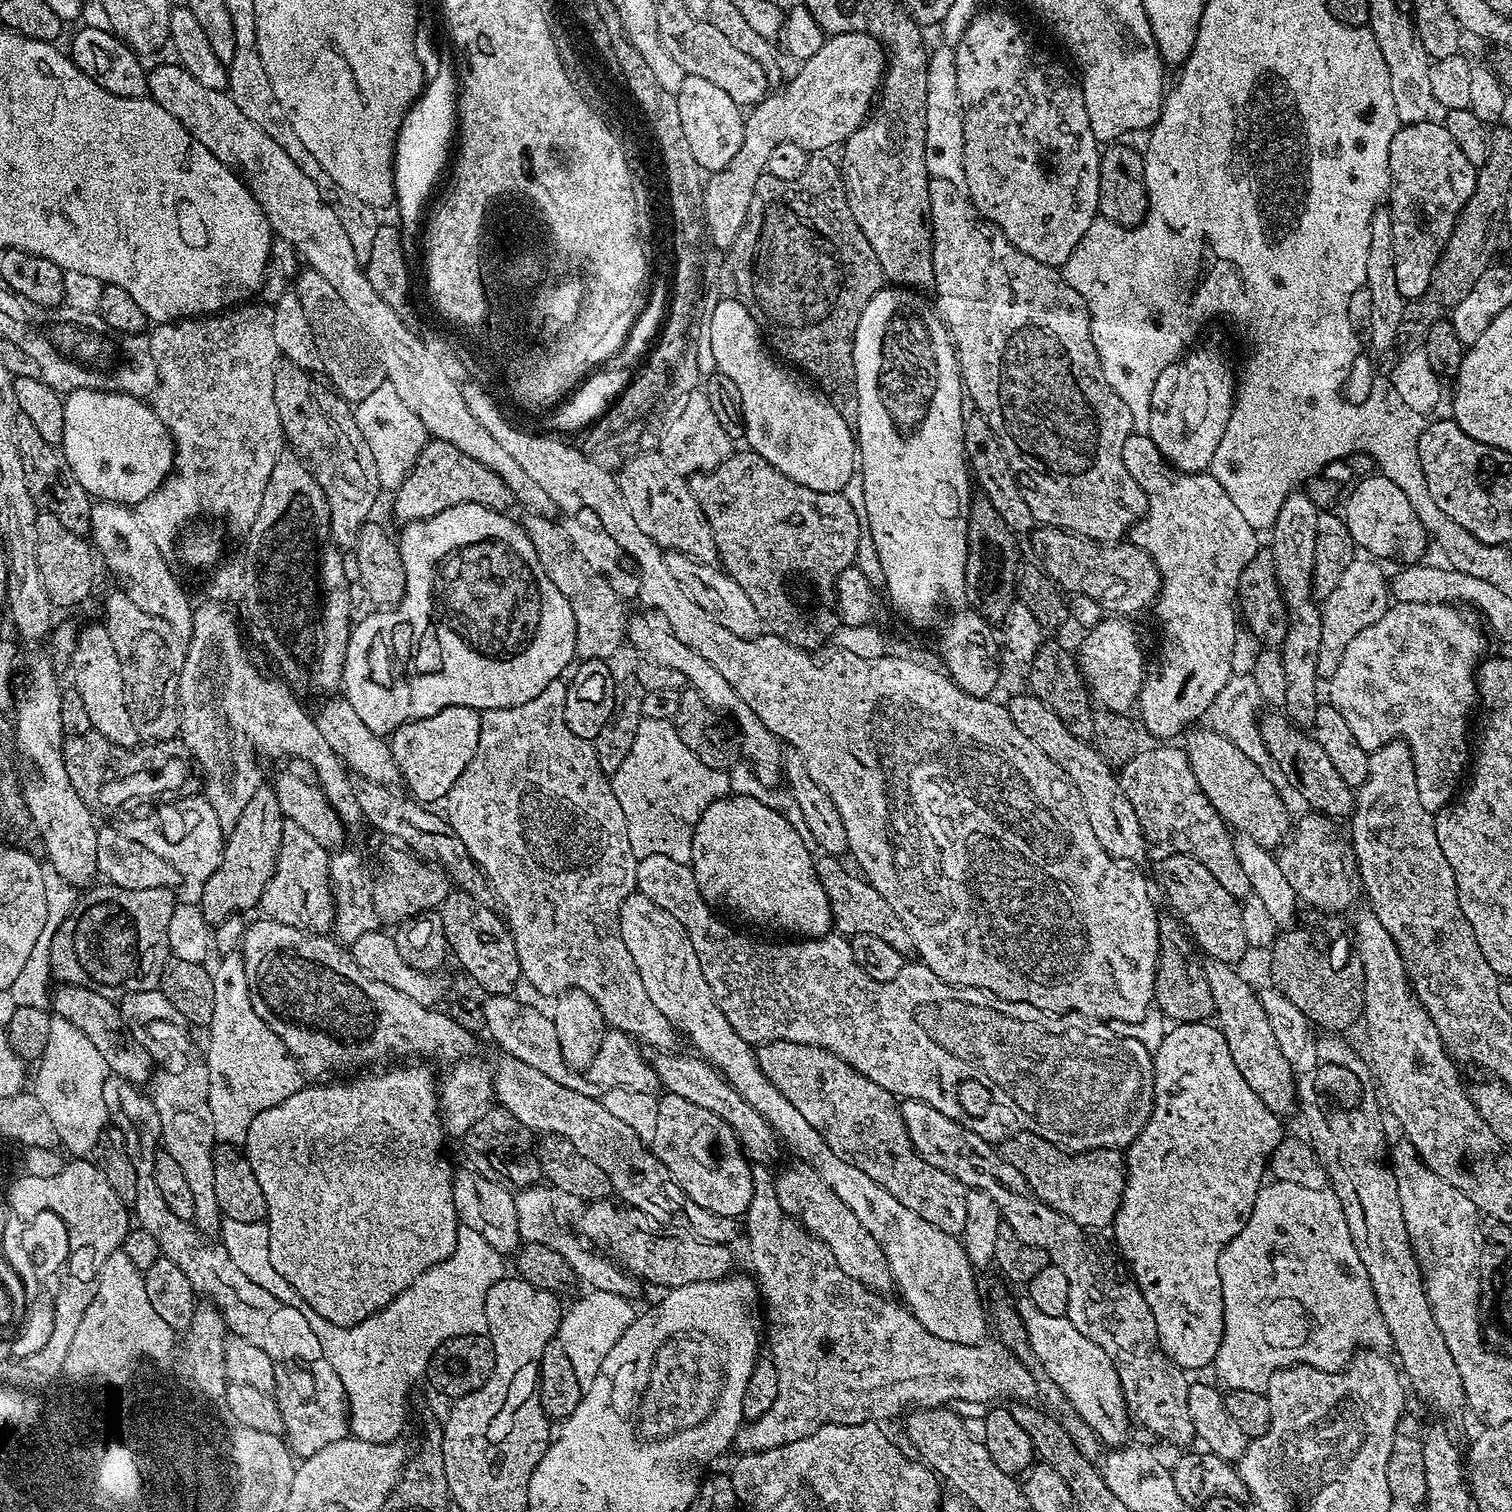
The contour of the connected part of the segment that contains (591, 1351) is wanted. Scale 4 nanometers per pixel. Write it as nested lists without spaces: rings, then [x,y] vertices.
[[[595,1290],[585,1293],[581,1300],[574,1301],[569,1308],[567,1305],[562,1312],[562,1339],[566,1346],[566,1358],[570,1358],[570,1366],[574,1366],[574,1375],[581,1389],[588,1388],[590,1382],[594,1382],[594,1374],[598,1374],[602,1358],[606,1358],[606,1354],[614,1350],[614,1342],[622,1338],[624,1331],[620,1320],[629,1319],[629,1301],[625,1297]]]

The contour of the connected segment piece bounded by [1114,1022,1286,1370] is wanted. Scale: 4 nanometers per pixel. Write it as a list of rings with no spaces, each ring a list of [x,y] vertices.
[[[1201,1022],[1199,1024],[1176,1024],[1173,1027],[1173,1032],[1170,1030],[1164,1032],[1162,1044],[1158,1046],[1158,1050],[1154,1054],[1152,1069],[1154,1070],[1154,1102],[1152,1103],[1152,1113],[1146,1122],[1146,1126],[1138,1134],[1138,1138],[1134,1138],[1134,1142],[1129,1144],[1126,1149],[1126,1175],[1124,1178],[1124,1193],[1122,1194],[1122,1202],[1120,1209],[1114,1221],[1114,1229],[1116,1228],[1116,1240],[1114,1239],[1115,1247],[1118,1249],[1124,1262],[1128,1265],[1133,1279],[1136,1280],[1137,1286],[1140,1287],[1142,1294],[1146,1298],[1146,1303],[1150,1306],[1150,1310],[1154,1314],[1154,1322],[1160,1328],[1160,1346],[1164,1352],[1175,1362],[1178,1367],[1191,1370],[1191,1368],[1204,1368],[1213,1363],[1218,1354],[1218,1346],[1222,1346],[1222,1330],[1224,1329],[1224,1307],[1222,1306],[1222,1278],[1218,1278],[1218,1258],[1222,1254],[1222,1250],[1234,1238],[1238,1238],[1238,1234],[1242,1234],[1242,1226],[1246,1226],[1246,1222],[1250,1222],[1250,1214],[1254,1210],[1254,1202],[1259,1194],[1262,1181],[1266,1176],[1266,1165],[1269,1163],[1272,1151],[1278,1146],[1278,1142],[1284,1139],[1286,1129],[1283,1128],[1281,1117],[1275,1116],[1272,1111],[1266,1106],[1266,1102],[1262,1102],[1262,1098],[1258,1098],[1258,1094],[1254,1094],[1254,1090],[1250,1090],[1250,1086],[1246,1086],[1246,1078],[1242,1078],[1242,1074],[1238,1074],[1238,1066],[1234,1066],[1234,1058],[1230,1058],[1230,1046],[1226,1046],[1226,1038],[1220,1032],[1219,1027],[1212,1022]]]

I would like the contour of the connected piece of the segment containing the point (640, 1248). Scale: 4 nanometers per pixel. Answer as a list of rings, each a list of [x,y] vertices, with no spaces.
[[[596,1198],[585,1203],[575,1217],[574,1228],[593,1249],[610,1254],[611,1259],[635,1276],[637,1281],[648,1279],[650,1283],[657,1284],[660,1290],[671,1290],[690,1282],[723,1280],[733,1271],[733,1249],[729,1245],[699,1240],[684,1226],[648,1232],[642,1210],[627,1206],[615,1208],[612,1202],[608,1198]]]

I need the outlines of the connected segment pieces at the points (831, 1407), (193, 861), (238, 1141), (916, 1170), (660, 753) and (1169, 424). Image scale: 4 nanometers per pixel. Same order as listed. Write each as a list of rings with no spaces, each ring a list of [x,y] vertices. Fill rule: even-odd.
[[[756,1166],[752,1169],[753,1174],[753,1197],[750,1200],[749,1208],[747,1212],[742,1217],[742,1228],[743,1231],[746,1233],[746,1240],[748,1236],[748,1256],[750,1259],[752,1259],[752,1268],[751,1271],[754,1273],[754,1279],[758,1285],[758,1292],[759,1295],[762,1297],[762,1300],[765,1300],[766,1303],[768,1303],[768,1320],[770,1323],[772,1323],[772,1329],[769,1330],[769,1332],[766,1332],[766,1336],[768,1339],[768,1336],[770,1339],[772,1339],[772,1353],[770,1353],[770,1359],[772,1361],[772,1364],[775,1366],[777,1370],[777,1376],[778,1376],[778,1396],[774,1400],[774,1404],[770,1408],[770,1410],[767,1410],[765,1414],[763,1414],[762,1417],[758,1418],[757,1420],[750,1420],[740,1425],[739,1430],[736,1432],[736,1438],[734,1441],[734,1448],[737,1453],[740,1454],[747,1454],[749,1452],[769,1452],[770,1450],[774,1450],[778,1446],[786,1446],[790,1442],[798,1442],[802,1438],[806,1438],[810,1434],[814,1434],[814,1430],[818,1430],[822,1426],[826,1426],[827,1424],[870,1424],[873,1422],[885,1422],[884,1420],[892,1420],[897,1416],[897,1418],[903,1417],[905,1413],[909,1411],[909,1409],[917,1409],[917,1408],[937,1408],[939,1406],[948,1406],[951,1405],[953,1402],[951,1400],[965,1400],[968,1404],[984,1404],[987,1405],[989,1402],[1000,1402],[1003,1400],[1000,1400],[1003,1398],[1003,1396],[1017,1396],[1015,1399],[1020,1402],[1032,1402],[1037,1399],[1038,1393],[1036,1390],[1036,1383],[1034,1382],[1034,1378],[1032,1377],[1031,1370],[1027,1369],[1026,1366],[1022,1364],[1014,1356],[1014,1354],[1010,1351],[1010,1349],[1007,1348],[1002,1343],[999,1342],[992,1342],[992,1344],[988,1344],[989,1342],[981,1342],[979,1344],[959,1344],[958,1342],[946,1342],[946,1338],[934,1338],[934,1334],[930,1334],[930,1330],[926,1330],[924,1327],[921,1326],[915,1320],[915,1318],[912,1317],[911,1311],[899,1299],[896,1300],[888,1300],[892,1299],[889,1298],[885,1293],[883,1292],[873,1292],[872,1289],[867,1288],[866,1286],[862,1286],[862,1282],[858,1282],[854,1278],[850,1278],[850,1274],[845,1274],[842,1271],[842,1266],[838,1266],[838,1261],[834,1259],[834,1254],[830,1254],[830,1246],[826,1246],[826,1242],[822,1242],[817,1236],[814,1234],[810,1234],[808,1231],[806,1231],[801,1224],[798,1223],[797,1220],[795,1220],[794,1217],[792,1217],[790,1214],[786,1214],[786,1210],[782,1210],[781,1203],[778,1202],[778,1194],[776,1193],[776,1182],[773,1176],[773,1173],[770,1171],[768,1173],[769,1169],[764,1166]]]
[[[181,795],[173,804],[162,805],[149,816],[140,816],[130,821],[128,825],[123,825],[122,831],[134,838],[134,842],[142,842],[146,850],[154,850],[154,854],[166,858],[166,862],[170,862],[170,866],[174,866],[174,870],[178,870],[185,881],[193,880],[193,885],[199,886],[214,874],[214,870],[218,870],[222,862],[226,830],[218,822],[214,806],[210,806],[203,795],[188,795]]]
[[[239,955],[223,957],[214,968],[214,1018],[206,1029],[208,1060],[212,1081],[208,1085],[210,1114],[214,1114],[214,1134],[221,1144],[243,1145],[250,1122],[262,1110],[286,1102],[302,1087],[302,1073],[286,1050],[282,1038],[254,1014],[248,989],[248,970]]]
[[[775,1040],[756,1048],[756,1061],[762,1074],[770,1078],[770,1082],[774,1082],[774,1090],[778,1090],[782,1098],[786,1098],[786,1102],[790,1102],[790,1106],[794,1106],[794,1110],[798,1110],[798,1114],[802,1114],[802,1118],[806,1118],[806,1122],[810,1122],[810,1126],[814,1126],[814,1130],[822,1134],[826,1146],[830,1146],[830,1150],[834,1150],[834,1154],[838,1154],[842,1162],[850,1162],[850,1166],[858,1166],[858,1170],[870,1174],[870,1178],[874,1178],[878,1186],[894,1194],[894,1198],[898,1198],[898,1202],[902,1202],[906,1210],[914,1210],[918,1218],[926,1218],[930,1226],[955,1237],[963,1233],[966,1226],[966,1194],[969,1189],[958,1179],[930,1166],[929,1162],[919,1156],[903,1124],[897,1097],[819,1044]]]
[[[641,720],[638,726],[638,734],[634,734],[634,746],[630,746],[630,754],[626,754],[622,766],[618,766],[618,770],[611,773],[610,779],[612,793],[618,798],[618,806],[622,806],[622,814],[626,814],[626,826],[630,834],[630,850],[634,850],[636,857],[649,856],[650,854],[666,854],[667,856],[673,856],[683,864],[688,864],[692,858],[692,839],[694,838],[694,830],[696,829],[698,818],[702,818],[702,814],[715,800],[720,800],[729,795],[730,792],[729,773],[722,768],[706,766],[706,762],[702,762],[702,758],[698,758],[698,754],[694,754],[694,750],[690,750],[690,746],[686,746],[686,742],[682,742],[682,738],[678,738],[678,730],[675,723],[670,720]]]
[[[1193,347],[1166,366],[1158,374],[1158,382],[1154,382],[1147,436],[1179,472],[1211,469],[1214,450],[1218,450],[1230,422],[1238,383],[1227,358],[1218,349],[1200,347]]]

